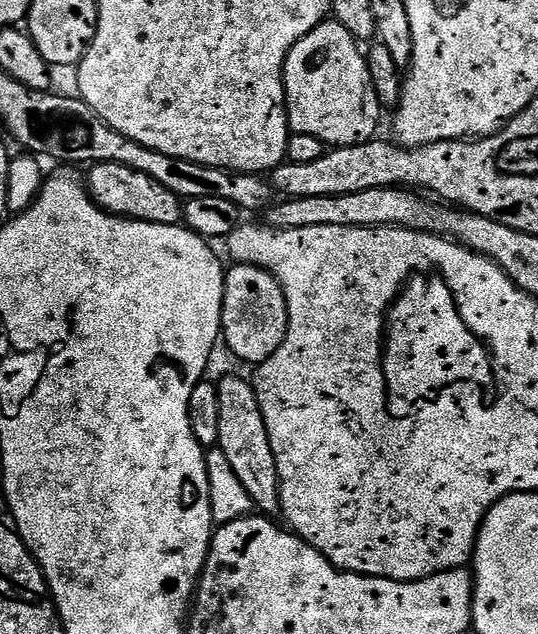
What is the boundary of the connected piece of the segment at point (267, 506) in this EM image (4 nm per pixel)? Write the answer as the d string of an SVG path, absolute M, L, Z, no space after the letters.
M236 376L219 379L218 392L218 436L217 447L226 456L234 476L238 480L243 497L257 506L264 516L280 514L280 477L278 464L274 460L274 448L270 448L269 433L265 418L257 402L255 385Z

